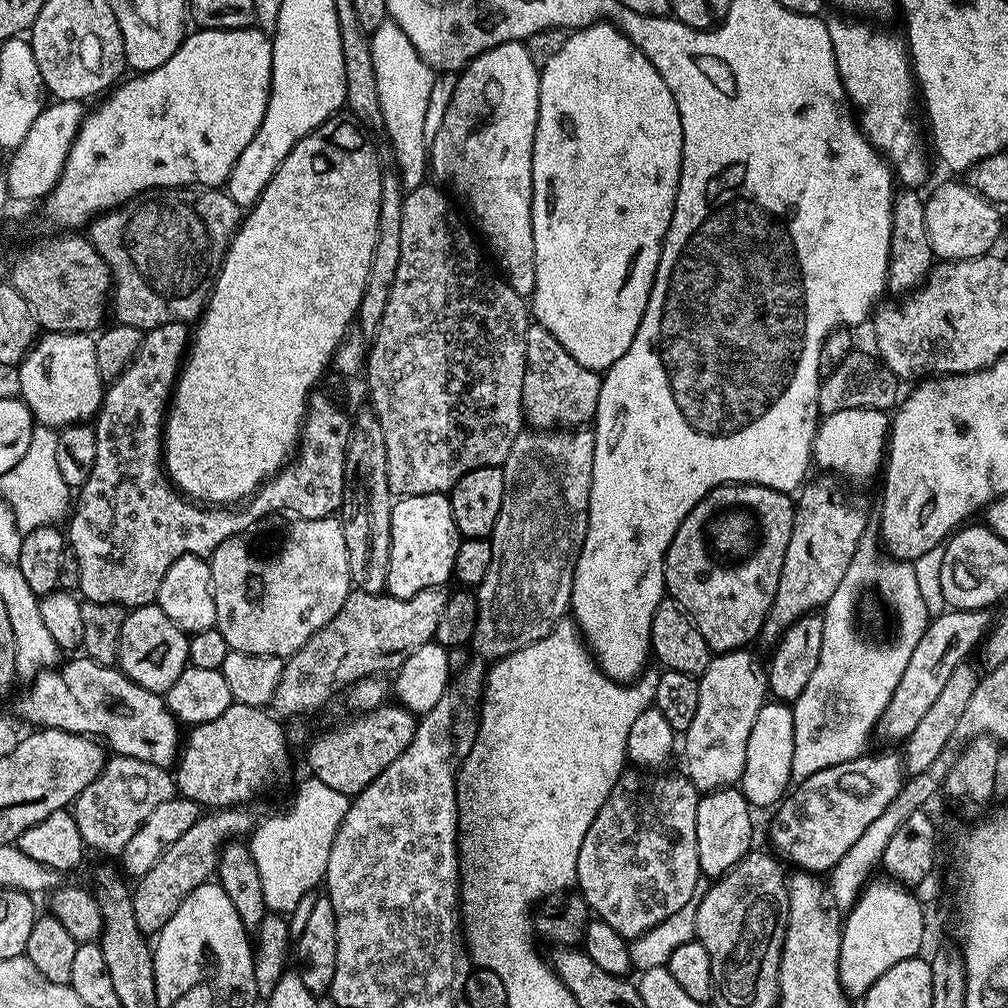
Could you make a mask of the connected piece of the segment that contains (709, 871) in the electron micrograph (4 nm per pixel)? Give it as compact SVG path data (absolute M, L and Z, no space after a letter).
M739 787L706 792L698 802L698 862L705 877L719 878L747 856L752 844L753 809Z

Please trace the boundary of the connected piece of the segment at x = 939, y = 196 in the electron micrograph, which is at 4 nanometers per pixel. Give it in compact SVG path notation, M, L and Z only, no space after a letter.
M948 180L938 185L924 200L926 234L930 238L933 257L955 262L989 255L1000 236L1000 212L997 205L979 196L967 183L955 184Z

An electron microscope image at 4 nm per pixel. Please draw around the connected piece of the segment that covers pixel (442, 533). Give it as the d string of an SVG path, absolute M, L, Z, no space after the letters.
M435 492L434 494L418 494L417 496L402 496L393 503L392 513L390 514L390 566L388 567L388 586L387 595L394 598L414 598L414 594L418 594L427 588L438 588L447 585L447 580L453 579L456 571L456 551L460 545L462 537L456 530L454 522L454 514L452 513L451 499L445 493Z

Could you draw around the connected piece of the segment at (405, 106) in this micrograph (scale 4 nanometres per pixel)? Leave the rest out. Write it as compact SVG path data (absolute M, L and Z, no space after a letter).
M384 21L369 37L378 98L382 107L384 132L389 136L401 181L412 183L415 176L427 177L430 152L426 120L430 117L429 98L435 71L414 50L399 26Z

